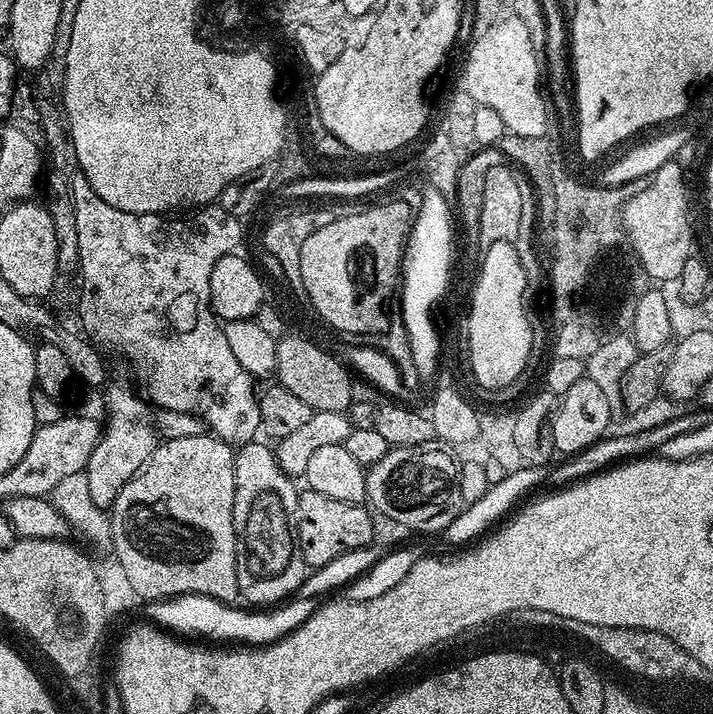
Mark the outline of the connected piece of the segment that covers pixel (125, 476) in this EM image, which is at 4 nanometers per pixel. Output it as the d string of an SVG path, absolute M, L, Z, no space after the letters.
M116 380L108 388L108 424L103 429L98 446L94 446L94 454L90 454L88 467L84 469L86 482L90 482L90 498L99 508L108 510L122 486L130 482L130 478L148 461L150 454L158 443L158 435L152 425L149 405L138 395L137 389Z

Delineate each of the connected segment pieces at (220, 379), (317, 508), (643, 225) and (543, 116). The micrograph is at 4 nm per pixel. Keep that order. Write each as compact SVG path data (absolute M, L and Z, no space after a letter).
M79 170L69 179L69 190L78 228L78 324L83 335L97 349L109 348L128 358L136 367L139 387L142 392L144 387L149 405L197 416L211 435L230 445L255 441L261 431L257 381L234 358L210 302L210 270L214 270L218 258L233 255L239 249L236 247L244 236L242 220L219 206L197 208L185 215L185 220L158 212L134 214L118 210L118 206L110 206L94 191Z
M304 490L296 497L296 543L300 545L300 553L309 569L317 569L334 561L340 554L346 554L358 547L366 547L373 543L372 520L368 517L367 507L338 502L338 498L326 498L326 494L318 494Z
M675 159L653 173L637 196L629 195L622 209L624 231L639 260L641 269L656 280L675 282L690 262L692 224L688 221L688 188L684 185L684 168Z
M500 18L480 34L468 48L459 87L474 98L477 106L490 106L490 110L502 118L505 129L511 135L522 138L547 137L550 108L542 91L542 66L536 62L538 52L532 49L534 39L527 26L521 19Z

